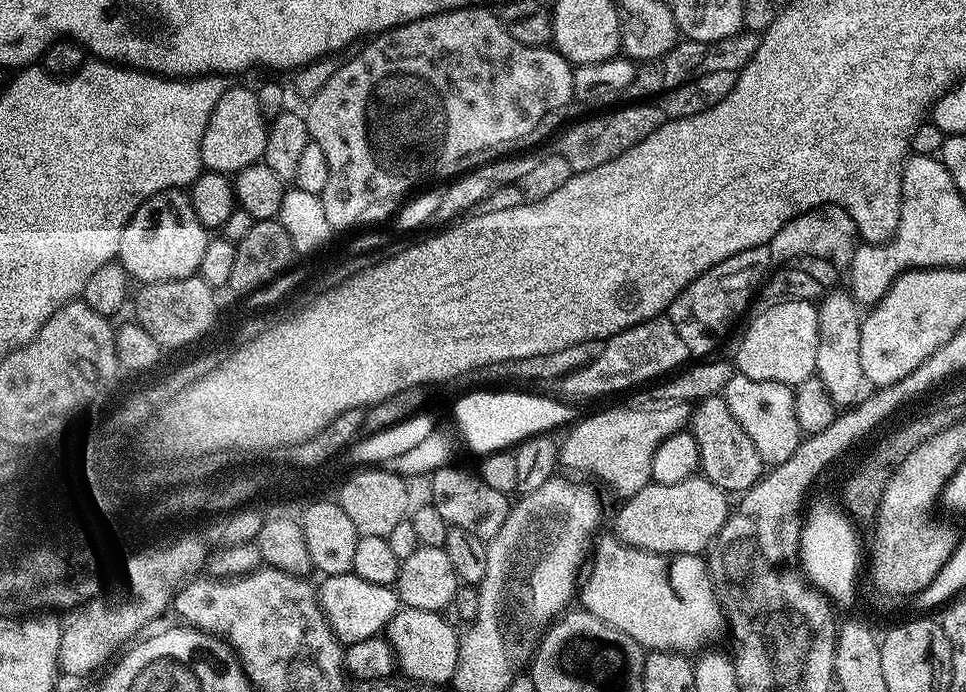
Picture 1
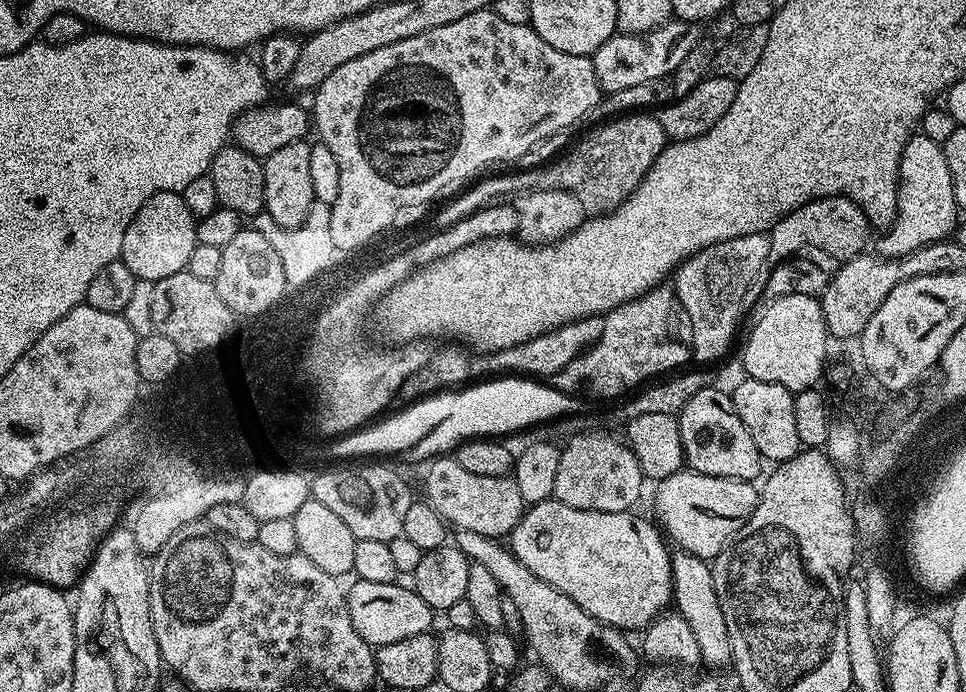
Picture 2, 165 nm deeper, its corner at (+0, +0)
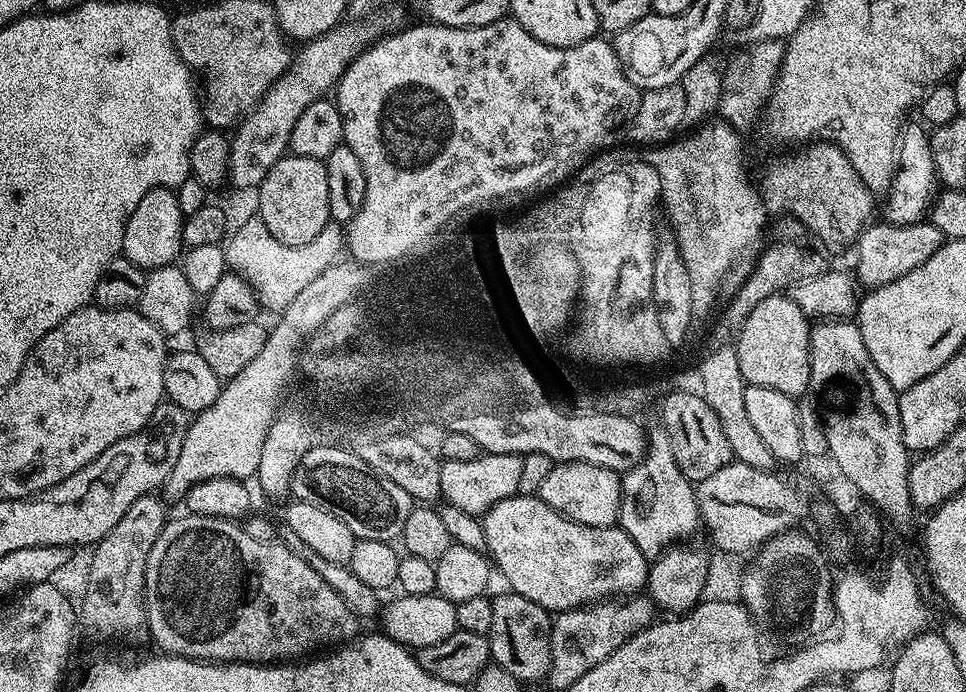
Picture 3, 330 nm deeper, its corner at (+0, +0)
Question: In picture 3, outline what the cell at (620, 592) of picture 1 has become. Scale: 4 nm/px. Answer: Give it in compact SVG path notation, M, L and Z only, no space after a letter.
M515 495L498 502L482 517L487 553L493 565L504 575L511 591L538 602L548 613L569 612L571 608L591 606L609 598L624 598L636 594L648 583L649 560L634 546L623 528L599 528L574 522L550 507L539 495Z

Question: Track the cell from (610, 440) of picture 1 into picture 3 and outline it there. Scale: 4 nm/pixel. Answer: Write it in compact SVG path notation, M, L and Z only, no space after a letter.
M573 460L571 464L557 463L539 490L541 500L566 518L586 526L611 528L620 518L620 486L622 476L617 469L598 464L587 464L584 460Z

